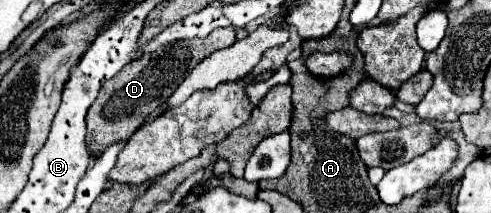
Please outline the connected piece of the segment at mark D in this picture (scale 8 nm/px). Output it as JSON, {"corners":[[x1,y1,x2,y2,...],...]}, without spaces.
{"corners":[[234,26,218,28,210,32,204,40,202,38,192,38,192,40,182,40,182,42,172,42,166,44,166,48,160,48,156,52,144,52,144,56,128,62,120,74,116,74,112,80,104,82,104,88,100,88,100,96,94,100,92,108,88,110,86,124,88,124,88,150,98,156,106,146,114,142,126,142,152,112,164,104,164,100,182,84,182,80,192,72,196,64,200,64,204,58,208,58,212,52,228,48,236,42,234,36]]}

